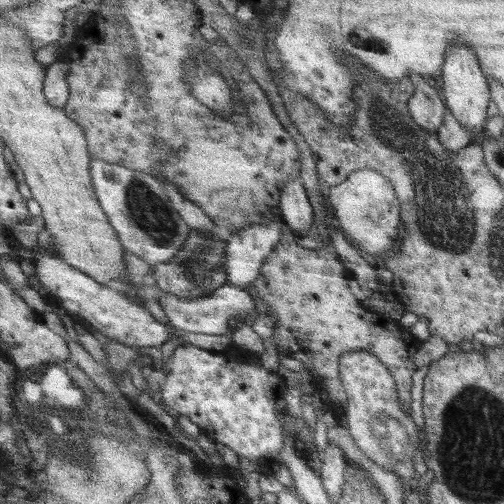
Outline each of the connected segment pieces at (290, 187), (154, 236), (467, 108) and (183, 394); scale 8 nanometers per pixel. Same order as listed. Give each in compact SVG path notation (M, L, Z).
M295 176L286 184L279 208L283 222L294 234L304 235L313 225L315 218L313 205L300 176Z
M93 159L93 181L99 199L126 250L149 263L153 269L170 262L189 242L191 226L174 206L159 177L126 165Z
M460 46L454 52L450 52L450 56L446 60L448 62L443 64L443 72L441 73L443 82L442 89L440 89L445 106L468 132L478 134L484 130L486 106L491 101L488 84L486 84L487 78L481 71L480 64L477 63L477 56L472 54L466 46Z
M191 344L179 346L169 361L170 374L158 395L158 400L162 401L164 406L177 410L180 415L189 416L204 432L209 433L209 430L212 430L216 443L227 445L240 457L256 463L260 467L258 468L260 475L274 476L272 467L281 465L278 451L282 449L282 443L284 443L282 433L284 433L285 418L278 414L278 406L286 408L286 401L282 396L284 384L278 378L278 373L266 370L260 364L260 358L257 355L244 352L236 344L232 346L231 351L223 353Z

